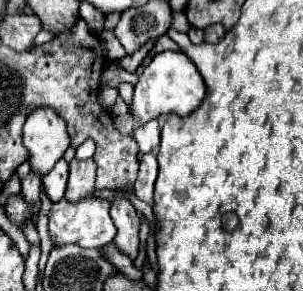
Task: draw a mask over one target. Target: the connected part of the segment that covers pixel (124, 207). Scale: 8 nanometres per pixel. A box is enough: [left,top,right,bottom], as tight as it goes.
[111,198,139,258]

